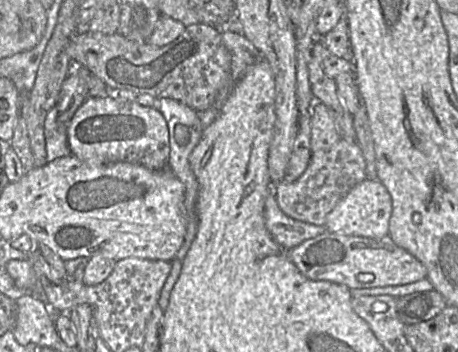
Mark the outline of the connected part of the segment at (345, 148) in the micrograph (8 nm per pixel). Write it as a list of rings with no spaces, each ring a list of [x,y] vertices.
[[[341,138],[327,151],[312,153],[304,173],[295,181],[282,180],[274,184],[280,209],[289,217],[310,224],[324,226],[326,216],[348,192],[367,177],[367,163],[357,142]]]

